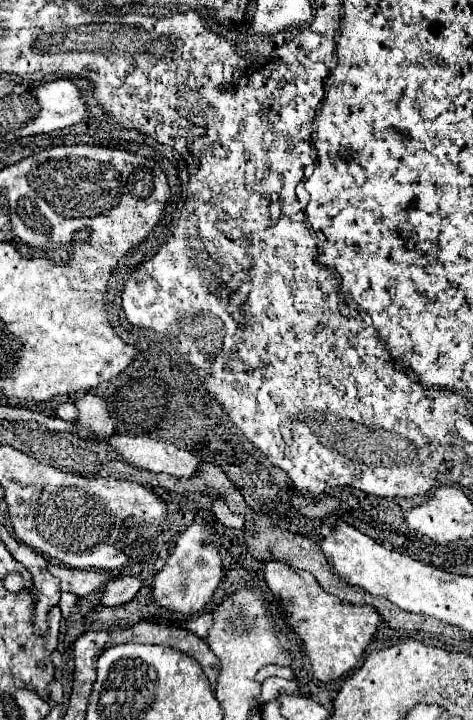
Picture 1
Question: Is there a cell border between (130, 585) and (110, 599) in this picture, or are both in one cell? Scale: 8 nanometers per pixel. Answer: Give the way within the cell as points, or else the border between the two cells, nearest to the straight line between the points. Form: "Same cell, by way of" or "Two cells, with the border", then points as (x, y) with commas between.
Same cell, by way of (122, 598)

